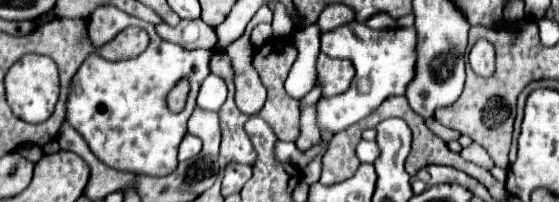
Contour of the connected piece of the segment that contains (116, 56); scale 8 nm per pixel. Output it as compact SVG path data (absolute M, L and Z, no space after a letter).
M127 28L105 44L99 52L107 60L127 60L139 56L147 48L147 32L141 28Z

